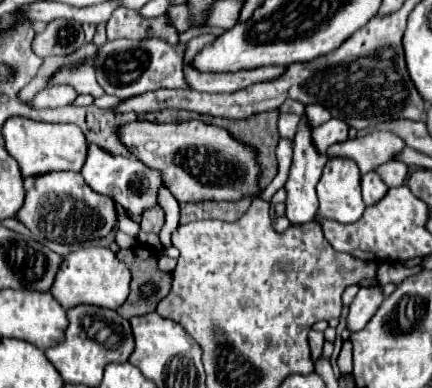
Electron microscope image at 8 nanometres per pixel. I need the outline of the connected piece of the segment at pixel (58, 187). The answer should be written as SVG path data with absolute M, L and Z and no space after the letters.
M58 171L24 179L26 199L16 219L22 221L36 239L50 239L64 245L82 245L90 239L106 237L116 227L116 205L110 197L92 191L80 173Z

